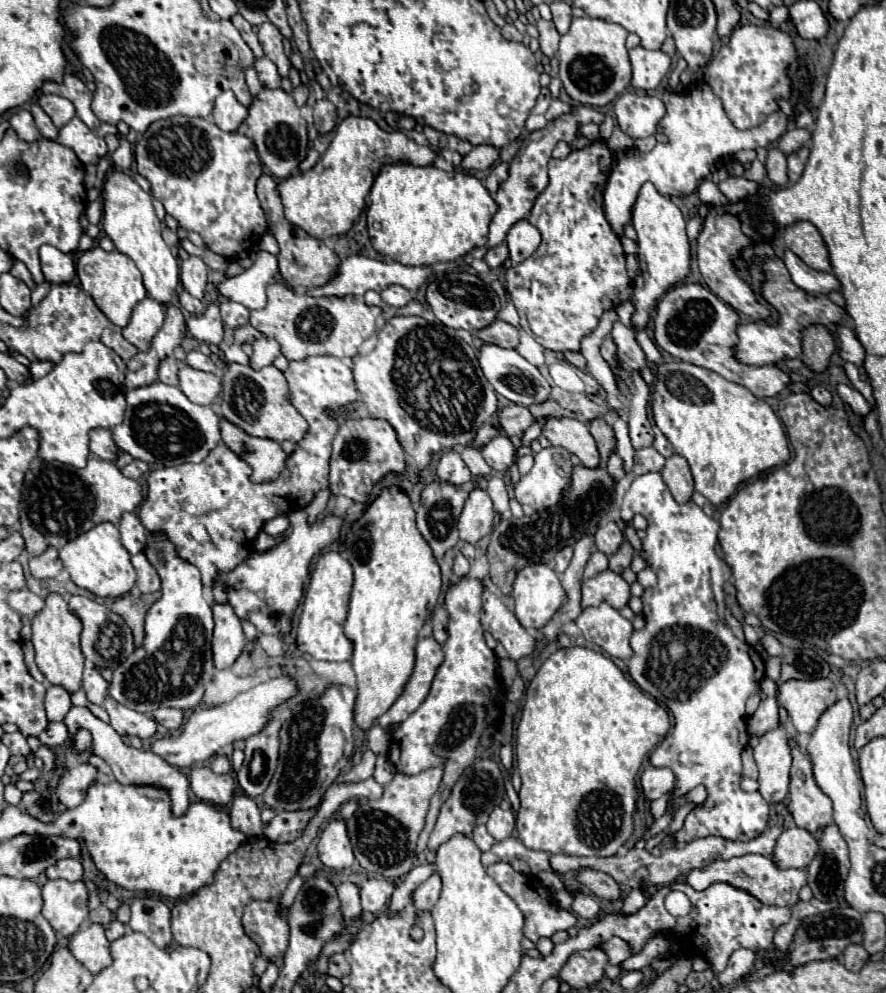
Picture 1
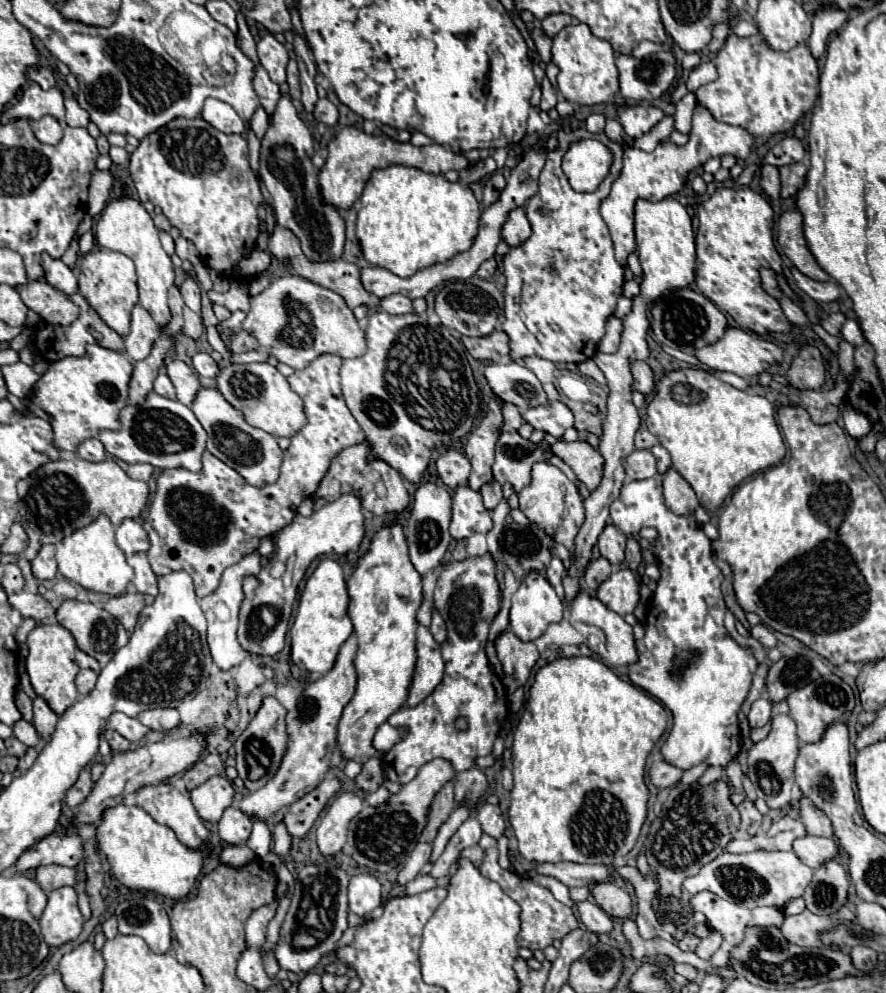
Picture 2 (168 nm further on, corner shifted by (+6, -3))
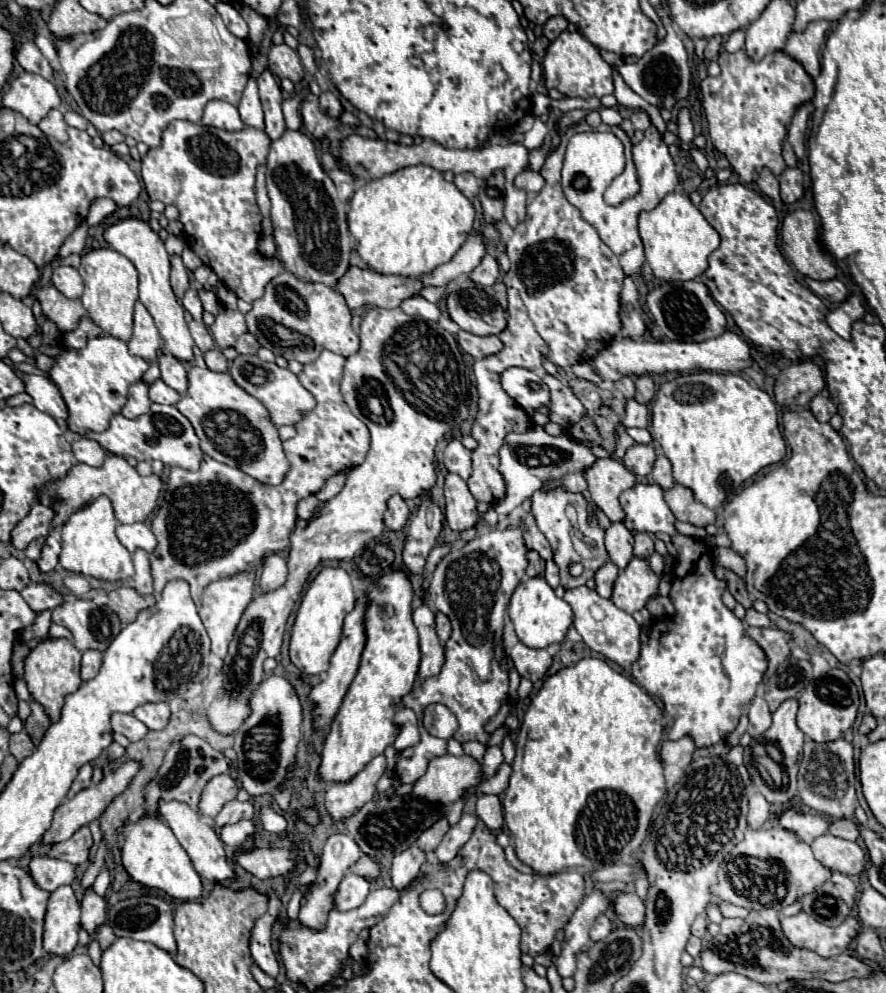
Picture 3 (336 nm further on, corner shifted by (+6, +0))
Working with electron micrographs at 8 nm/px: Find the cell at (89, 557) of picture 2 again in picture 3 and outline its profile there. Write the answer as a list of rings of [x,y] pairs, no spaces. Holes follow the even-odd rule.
[[[101,496],[93,504],[85,506],[85,510],[77,510],[77,514],[69,516],[69,522],[61,528],[61,554],[59,564],[77,574],[93,576],[99,580],[125,580],[133,576],[133,560],[127,548],[115,536],[117,518],[113,514],[113,506],[109,498]]]

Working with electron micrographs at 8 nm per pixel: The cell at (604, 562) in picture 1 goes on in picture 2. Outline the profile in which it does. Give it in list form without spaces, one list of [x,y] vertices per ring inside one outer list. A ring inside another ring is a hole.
[[[599,557],[599,559],[591,561],[587,571],[585,571],[585,585],[587,585],[587,589],[593,593],[599,587],[599,583],[603,583],[611,575],[611,571],[613,571],[613,567],[611,567],[611,563],[607,559]]]

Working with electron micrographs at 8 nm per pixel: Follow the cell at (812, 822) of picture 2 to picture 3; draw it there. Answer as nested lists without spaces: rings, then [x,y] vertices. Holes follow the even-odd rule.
[[[833,820],[831,822],[831,834],[857,842],[859,840],[859,824],[853,820]]]

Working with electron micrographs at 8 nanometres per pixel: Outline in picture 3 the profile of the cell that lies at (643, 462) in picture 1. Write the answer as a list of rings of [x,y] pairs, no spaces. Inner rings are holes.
[[[635,444],[635,446],[627,448],[627,452],[623,456],[623,464],[639,478],[645,478],[651,474],[653,462],[655,462],[655,450],[651,444],[647,444],[647,446]]]

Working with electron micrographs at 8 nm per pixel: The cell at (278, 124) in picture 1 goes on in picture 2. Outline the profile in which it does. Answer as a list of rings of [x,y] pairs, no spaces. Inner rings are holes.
[[[281,97],[277,109],[269,117],[267,133],[261,139],[261,181],[271,193],[277,223],[291,229],[299,237],[303,253],[313,261],[331,261],[341,257],[345,243],[345,223],[335,207],[323,203],[311,157],[311,131],[299,119],[291,99]]]

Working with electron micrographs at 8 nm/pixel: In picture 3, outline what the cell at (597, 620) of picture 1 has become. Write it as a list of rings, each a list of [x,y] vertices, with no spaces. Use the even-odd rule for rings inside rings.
[[[579,586],[579,588],[567,590],[563,600],[573,608],[573,614],[575,614],[575,624],[573,626],[583,636],[583,642],[591,650],[603,654],[611,662],[615,662],[621,668],[629,670],[631,664],[639,658],[639,652],[641,652],[641,640],[639,640],[641,628],[633,620],[633,616],[629,612],[617,608],[611,600],[601,598],[595,590],[589,590],[587,586]]]

